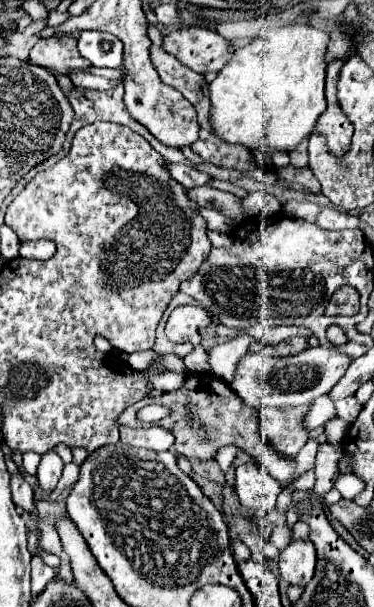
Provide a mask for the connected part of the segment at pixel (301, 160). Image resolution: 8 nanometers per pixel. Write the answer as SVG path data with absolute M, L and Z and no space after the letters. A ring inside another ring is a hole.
M308 138L298 146L298 148L294 148L292 152L290 152L290 164L292 166L308 166L308 152L306 152L306 148L308 148Z

